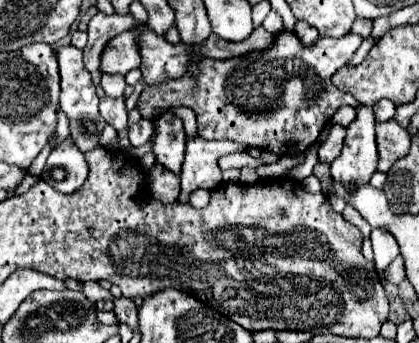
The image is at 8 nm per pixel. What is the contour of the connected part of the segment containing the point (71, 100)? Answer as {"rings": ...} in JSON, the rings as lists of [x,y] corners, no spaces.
{"rings":[[[66,44],[66,46],[58,48],[56,58],[58,58],[58,66],[60,66],[60,78],[62,78],[60,108],[70,118],[70,130],[72,130],[70,138],[74,140],[74,144],[82,152],[88,152],[90,148],[98,148],[98,138],[100,138],[100,134],[104,130],[104,120],[100,118],[100,112],[98,112],[96,88],[92,84],[90,74],[86,72],[86,68],[82,64],[82,50],[74,48],[72,44]]]}

